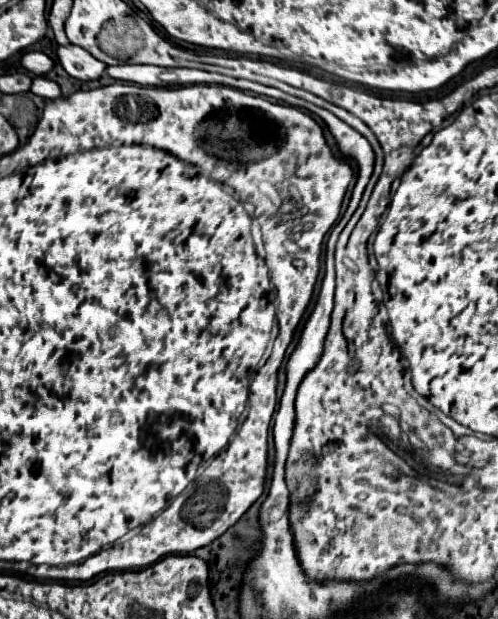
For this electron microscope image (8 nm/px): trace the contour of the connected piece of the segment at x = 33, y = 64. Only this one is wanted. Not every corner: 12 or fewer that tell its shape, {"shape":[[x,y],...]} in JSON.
{"shape":[[40,51],[22,55],[20,65],[34,75],[46,75],[54,61]]}

